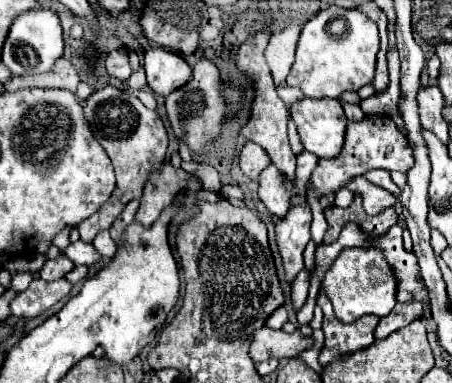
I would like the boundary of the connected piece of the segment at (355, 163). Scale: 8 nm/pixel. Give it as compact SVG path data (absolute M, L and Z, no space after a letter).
M365 116L361 122L349 122L347 126L347 136L345 136L345 146L341 150L339 156L329 158L329 160L319 160L317 168L311 174L311 188L306 195L306 200L310 203L312 209L311 222L311 239L316 245L323 242L323 237L327 231L328 225L325 217L319 217L319 198L329 194L329 192L337 192L343 188L343 184L347 184L347 180L353 180L355 176L363 176L369 170L375 168L383 168L383 170L397 170L407 174L411 164L415 164L413 156L411 156L411 148L407 144L405 134L401 134L395 126L395 122L389 116Z

